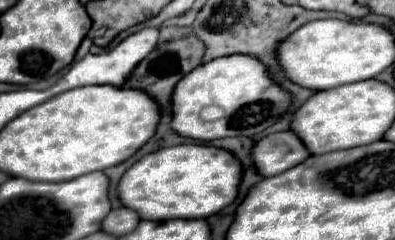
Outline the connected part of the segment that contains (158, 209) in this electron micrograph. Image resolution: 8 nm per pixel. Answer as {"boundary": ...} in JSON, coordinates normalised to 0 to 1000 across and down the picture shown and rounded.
{"boundary":[[[446,604],[390,629],[344,671],[299,763],[299,829],[324,871],[349,871],[354,913],[516,913],[597,829],[613,738],[608,671],[572,621],[527,604]]]}

